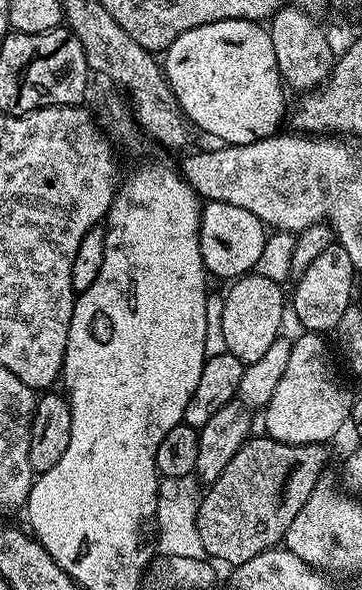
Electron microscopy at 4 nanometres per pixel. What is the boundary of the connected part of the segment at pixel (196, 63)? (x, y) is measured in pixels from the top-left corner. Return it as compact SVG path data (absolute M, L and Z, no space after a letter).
M233 18L189 29L188 32L181 33L164 52L162 67L166 81L173 88L173 94L187 121L195 129L198 127L218 139L216 141L219 143L233 146L254 143L277 133L281 129L281 122L285 121L285 89L281 84L270 31L259 22Z

